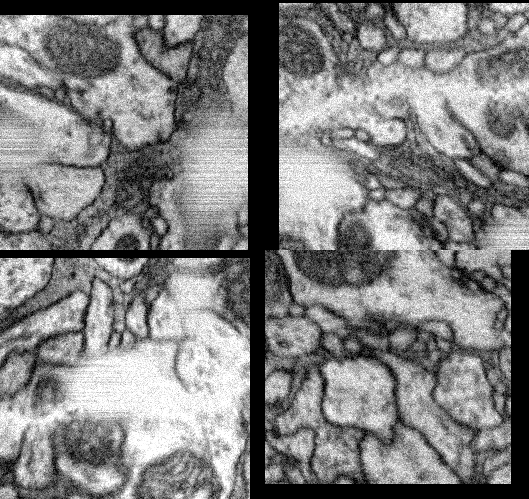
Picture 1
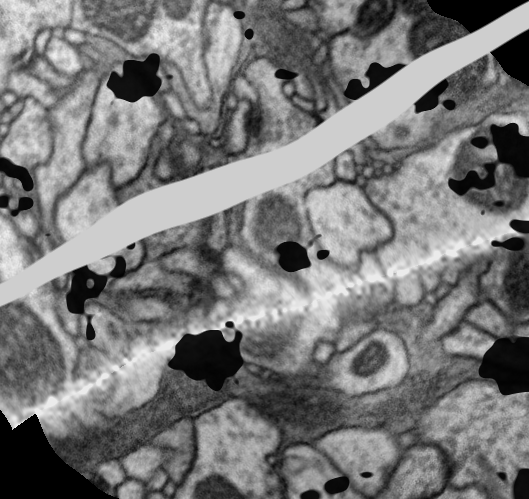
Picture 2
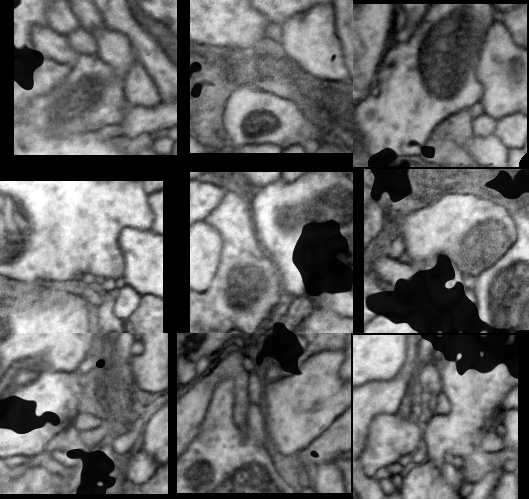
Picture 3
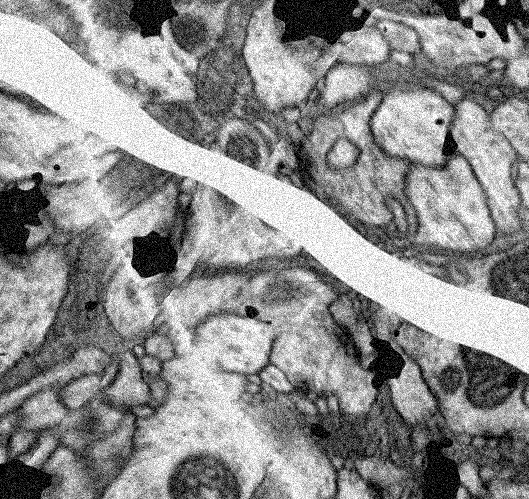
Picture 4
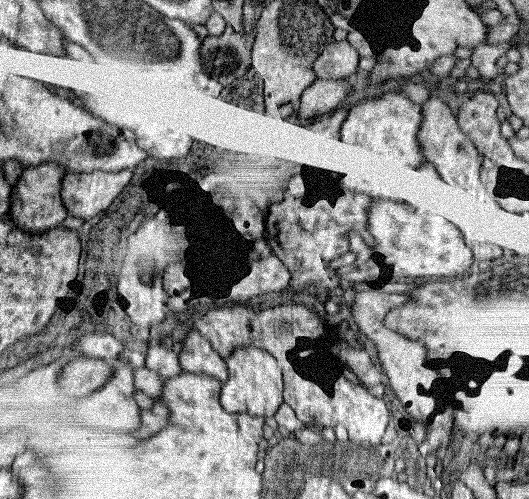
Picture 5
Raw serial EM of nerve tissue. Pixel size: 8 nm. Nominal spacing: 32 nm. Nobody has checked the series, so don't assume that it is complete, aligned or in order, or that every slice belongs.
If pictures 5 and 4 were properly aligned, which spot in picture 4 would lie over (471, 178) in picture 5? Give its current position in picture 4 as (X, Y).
(501, 171)

